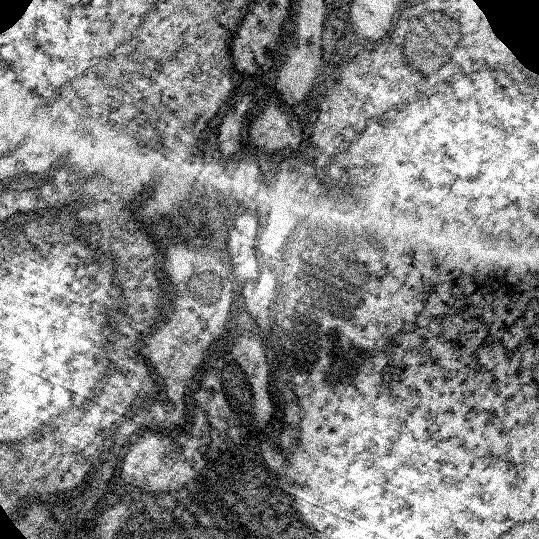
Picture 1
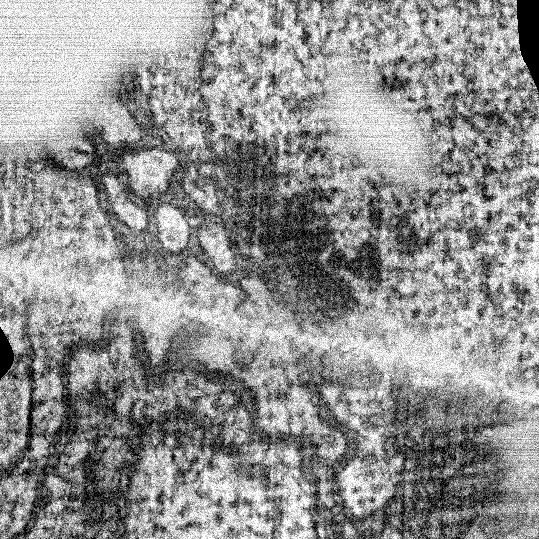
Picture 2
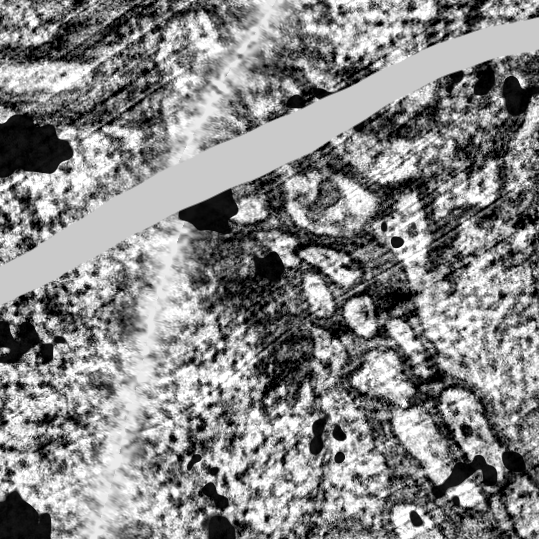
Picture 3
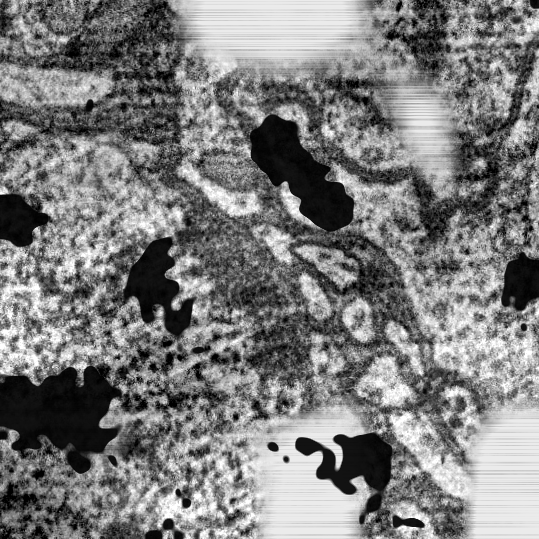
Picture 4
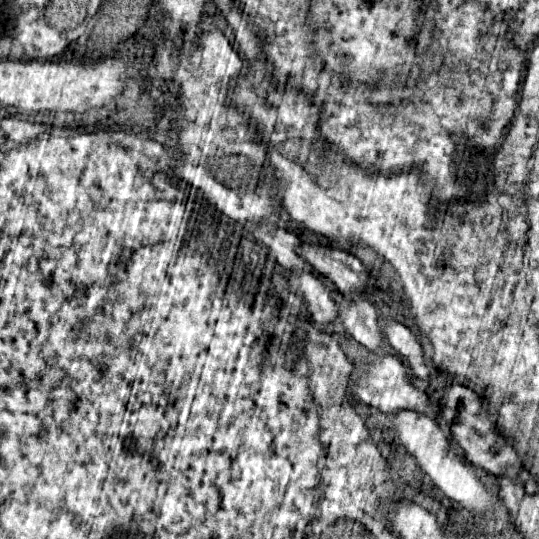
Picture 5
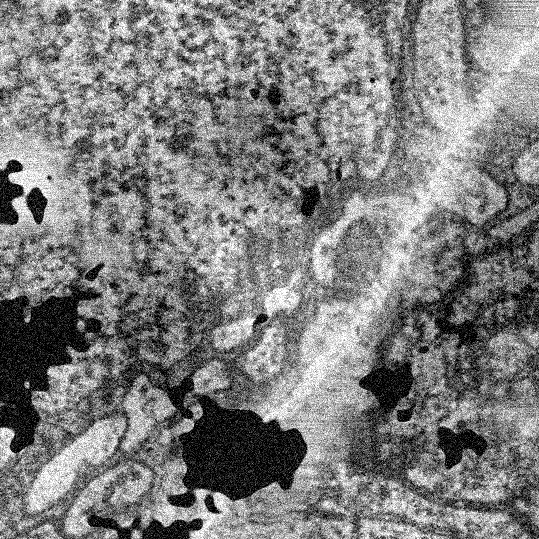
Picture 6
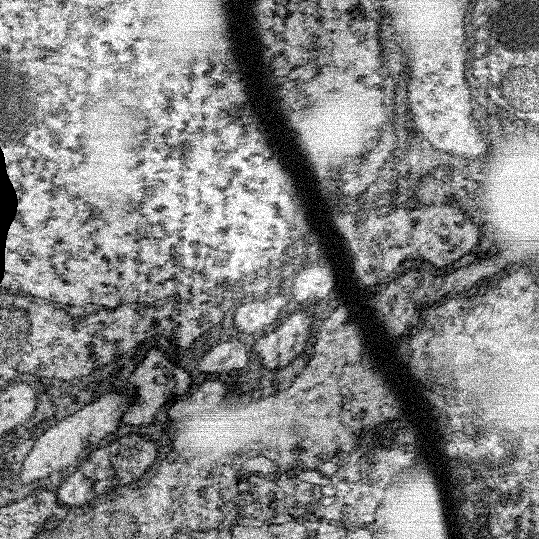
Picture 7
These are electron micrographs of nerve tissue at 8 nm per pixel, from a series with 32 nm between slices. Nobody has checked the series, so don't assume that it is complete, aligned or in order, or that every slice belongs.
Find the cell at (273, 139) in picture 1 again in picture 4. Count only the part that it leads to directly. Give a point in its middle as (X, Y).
(382, 383)

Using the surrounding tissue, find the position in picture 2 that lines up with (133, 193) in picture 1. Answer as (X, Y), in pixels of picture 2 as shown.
(134, 354)

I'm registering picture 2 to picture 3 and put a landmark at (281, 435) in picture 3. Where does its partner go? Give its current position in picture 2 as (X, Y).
(242, 106)

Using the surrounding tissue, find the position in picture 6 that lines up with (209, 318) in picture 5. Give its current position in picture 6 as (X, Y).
(212, 221)

